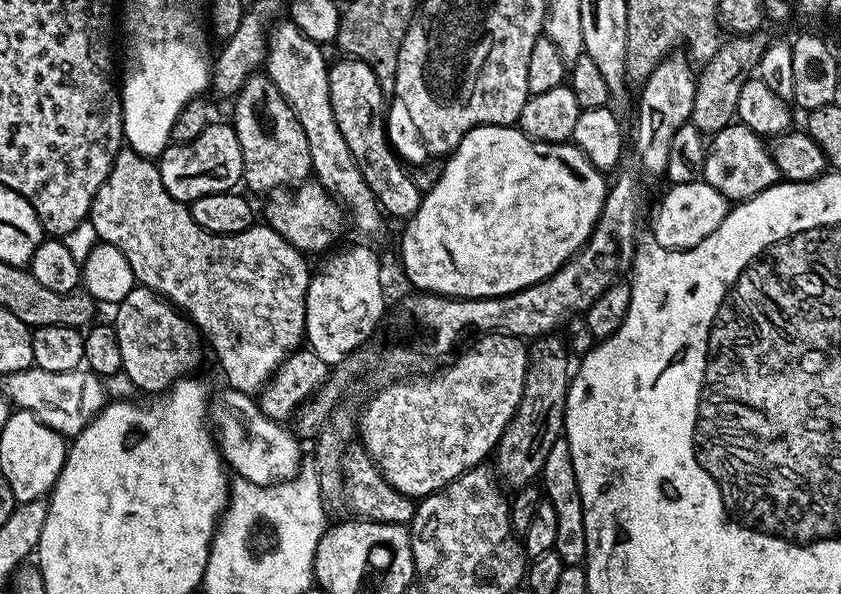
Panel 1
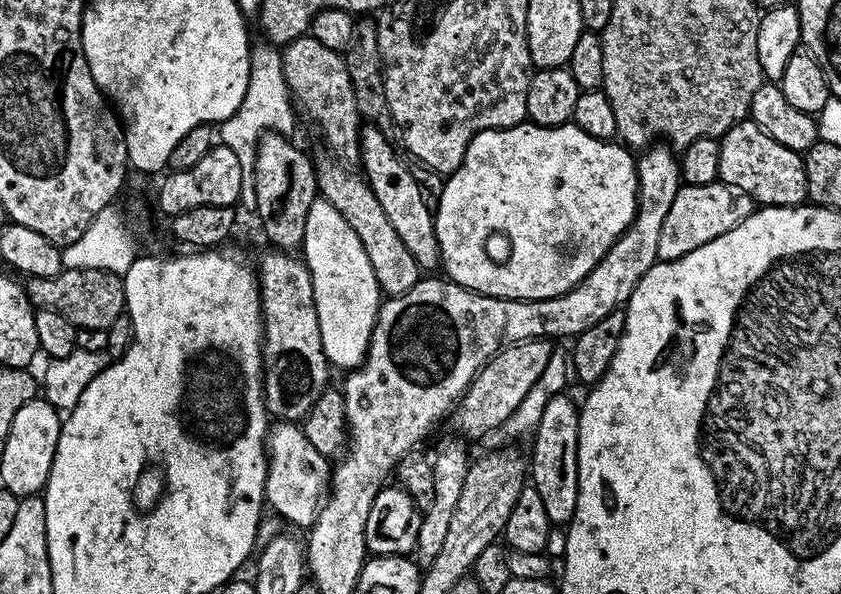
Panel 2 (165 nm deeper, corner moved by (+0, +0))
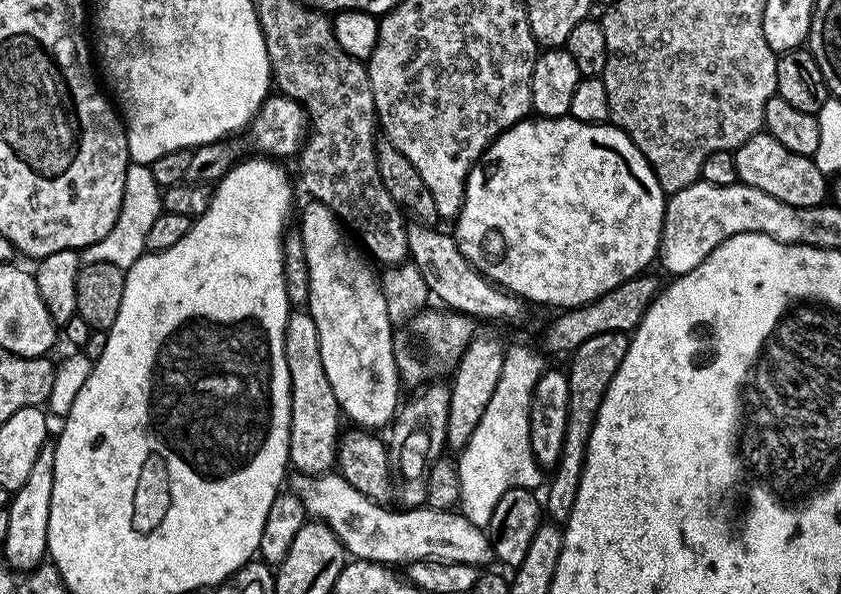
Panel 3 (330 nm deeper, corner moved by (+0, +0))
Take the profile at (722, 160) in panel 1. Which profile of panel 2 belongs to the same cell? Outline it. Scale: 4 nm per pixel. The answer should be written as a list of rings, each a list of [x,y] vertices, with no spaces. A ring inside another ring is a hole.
[[[751,118],[734,125],[719,141],[719,183],[745,192],[760,206],[791,206],[808,200],[803,155],[782,146],[782,142],[774,142]]]

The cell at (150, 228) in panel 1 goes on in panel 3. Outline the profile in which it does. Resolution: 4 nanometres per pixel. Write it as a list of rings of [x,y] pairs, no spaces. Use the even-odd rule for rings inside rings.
[[[307,311],[289,315],[284,335],[286,366],[290,370],[292,413],[288,439],[288,463],[301,476],[326,476],[336,468],[336,445],[342,435],[340,403],[330,390],[330,378],[322,366],[322,350],[318,342],[318,326]]]

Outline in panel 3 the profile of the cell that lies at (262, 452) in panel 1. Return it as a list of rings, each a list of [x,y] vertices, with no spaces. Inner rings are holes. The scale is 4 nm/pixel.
[[[296,474],[293,477],[290,485],[292,495],[300,499],[311,519],[330,526],[349,557],[385,566],[407,566],[416,560],[445,560],[477,566],[493,563],[492,543],[488,541],[487,531],[468,521],[459,510],[427,506],[397,510],[366,498],[366,494],[354,490],[354,486],[339,474]]]

